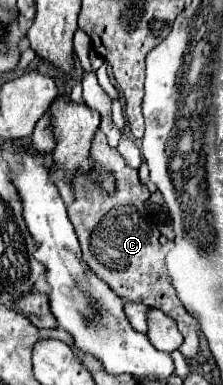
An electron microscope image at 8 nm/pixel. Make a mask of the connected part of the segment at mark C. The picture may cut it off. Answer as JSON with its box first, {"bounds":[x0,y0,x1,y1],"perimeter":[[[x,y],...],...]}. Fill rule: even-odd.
{"bounds":[68,130,198,358],"perimeter":[[[98,130],[94,136],[91,157],[95,168],[93,173],[81,174],[73,179],[74,202],[68,206],[70,222],[76,230],[76,236],[82,246],[84,262],[102,278],[108,282],[108,286],[122,298],[130,302],[140,302],[146,306],[156,306],[176,322],[180,322],[180,332],[184,336],[184,342],[180,346],[180,352],[186,358],[194,358],[198,354],[198,322],[190,318],[190,314],[184,310],[182,302],[178,300],[172,284],[168,282],[166,272],[166,248],[158,242],[160,230],[156,224],[146,222],[146,210],[144,202],[150,198],[150,192],[146,186],[140,184],[138,170],[132,170],[126,166],[124,158],[118,154],[118,150],[110,148],[106,142],[106,136]],[[99,172],[111,172],[114,176],[114,192],[106,194],[99,184],[101,176]],[[92,218],[102,220],[100,226],[92,226]]]}

